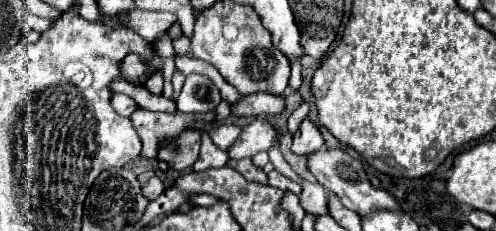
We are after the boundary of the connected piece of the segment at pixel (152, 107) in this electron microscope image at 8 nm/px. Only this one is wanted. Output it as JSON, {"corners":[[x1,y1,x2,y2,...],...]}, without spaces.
{"corners":[[119,81,119,83,115,83,113,85,115,87,115,91,119,91,119,93,125,93,125,95,129,95,137,105,141,105,143,109,147,109,147,111,167,111,167,113,175,113,177,111,177,107,175,107,175,103,173,101,169,101,167,97,155,97,155,95,151,95,147,89,141,89,141,87,131,87,127,81]]}

